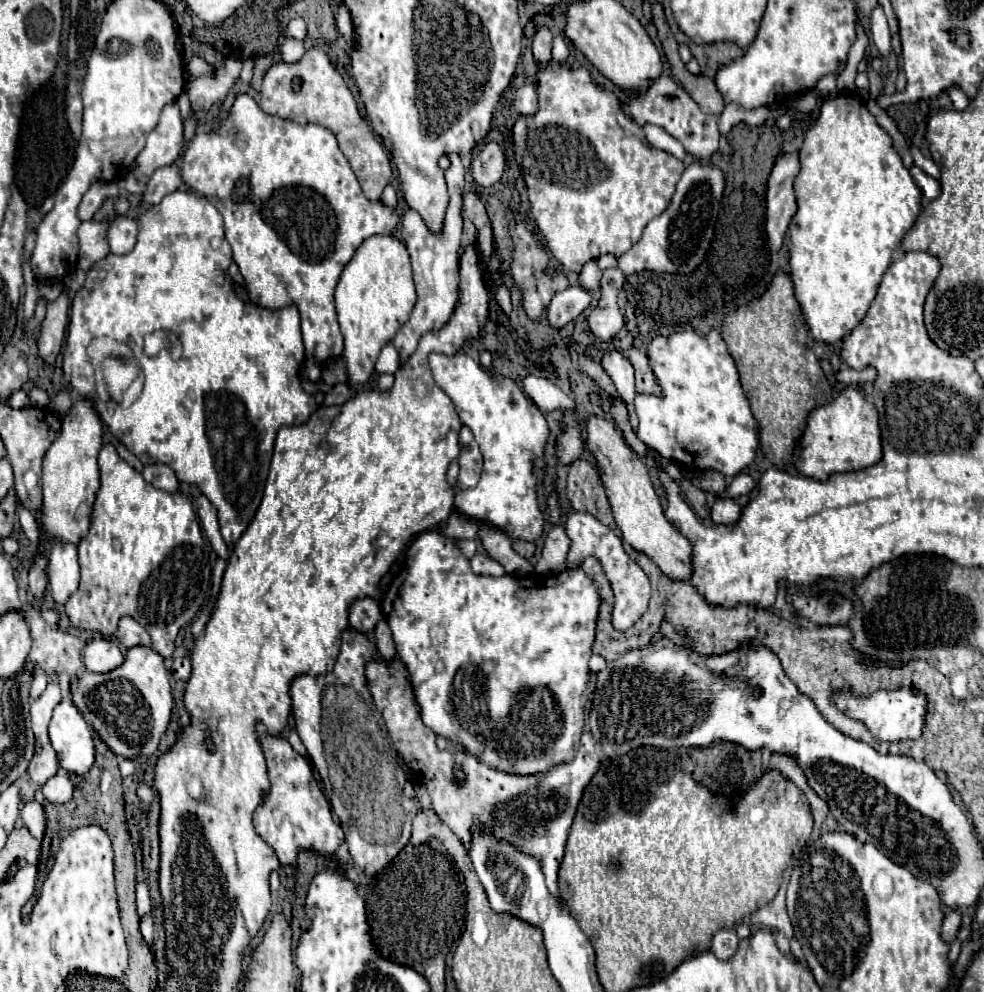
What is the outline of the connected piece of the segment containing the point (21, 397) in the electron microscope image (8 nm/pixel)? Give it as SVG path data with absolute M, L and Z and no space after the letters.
M18 390L8 398L8 404L10 404L10 408L28 408L30 400L28 400L28 394L24 390Z

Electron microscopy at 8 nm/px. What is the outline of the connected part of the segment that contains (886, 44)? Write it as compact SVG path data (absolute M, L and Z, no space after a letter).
M878 6L872 12L872 24L870 24L870 38L876 46L876 50L880 52L882 58L888 58L892 52L892 44L890 44L890 28L886 22L886 16L882 12L882 6Z

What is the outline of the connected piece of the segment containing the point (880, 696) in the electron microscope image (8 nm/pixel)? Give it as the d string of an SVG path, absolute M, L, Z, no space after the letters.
M896 686L892 690L876 690L872 694L856 694L852 688L834 688L830 702L848 718L862 722L870 734L882 742L918 740L926 726L928 696L914 686Z

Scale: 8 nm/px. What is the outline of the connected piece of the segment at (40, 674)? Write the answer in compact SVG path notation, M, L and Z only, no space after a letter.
M36 668L34 670L34 680L32 680L32 690L30 690L30 696L32 698L38 698L44 690L46 690L46 674L44 674L44 670L40 670L40 668Z

